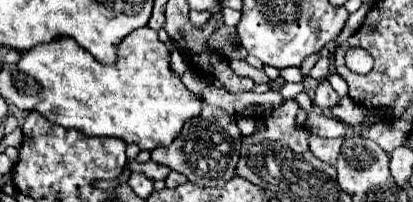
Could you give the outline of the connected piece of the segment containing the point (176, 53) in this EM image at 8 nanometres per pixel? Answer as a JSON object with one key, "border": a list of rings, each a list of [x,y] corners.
{"border":[[[174,50],[171,53],[171,68],[179,75],[182,75],[189,69],[189,63],[186,61],[179,50]]]}

